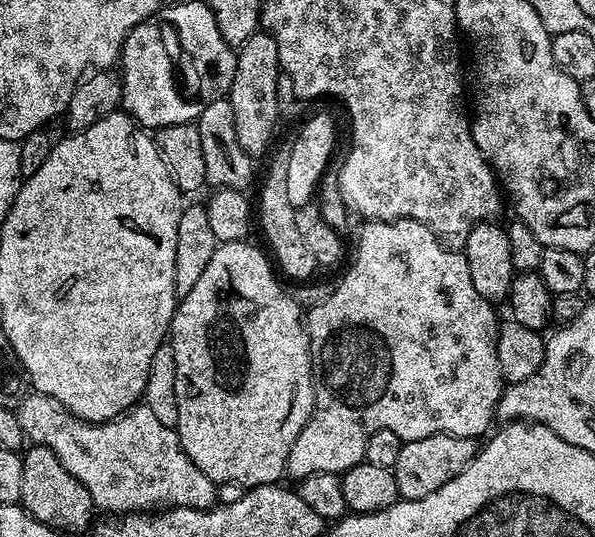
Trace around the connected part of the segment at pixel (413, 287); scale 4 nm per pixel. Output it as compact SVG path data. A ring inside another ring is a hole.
M394 219L388 223L380 223L378 221L367 221L362 224L364 227L359 231L359 244L355 247L355 260L351 263L351 268L343 275L343 280L332 290L330 297L325 301L321 301L316 307L310 308L305 315L305 326L307 329L307 337L311 341L311 377L315 381L315 413L305 425L305 429L301 429L301 433L297 437L297 441L293 441L293 449L287 458L288 476L292 475L295 481L309 477L313 473L333 473L342 476L343 472L353 469L353 465L363 462L365 457L365 441L369 441L369 437L373 433L377 433L377 429L393 429L393 433L397 433L397 437L404 441L409 439L420 439L421 437L433 437L434 435L456 435L457 437L469 437L478 440L479 435L486 436L488 434L487 426L494 420L497 415L499 399L503 395L504 381L501 377L501 369L497 365L497 333L501 322L500 316L495 316L496 308L485 297L481 297L481 293L477 293L477 289L473 289L473 277L469 277L469 265L467 264L467 256L462 250L452 249L442 243L439 238L428 229L424 223L418 223L412 219Z

